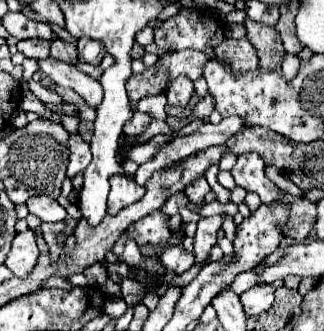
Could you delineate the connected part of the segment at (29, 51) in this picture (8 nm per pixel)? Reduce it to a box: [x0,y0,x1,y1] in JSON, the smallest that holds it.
[16,40,50,60]

